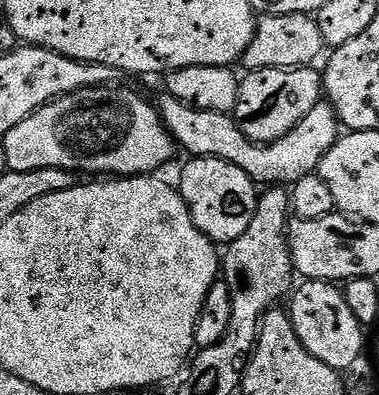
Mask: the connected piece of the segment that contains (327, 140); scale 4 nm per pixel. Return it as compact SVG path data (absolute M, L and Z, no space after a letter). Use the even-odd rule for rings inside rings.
M168 93L161 95L156 105L158 115L166 125L167 132L179 147L187 150L187 155L195 158L219 158L236 164L256 184L265 184L274 188L279 184L292 184L300 180L300 176L308 176L317 171L320 160L324 160L327 152L338 143L340 123L334 116L334 109L329 102L318 103L288 136L280 136L280 140L269 144L250 142L244 132L234 123L230 114L220 112L204 112L200 108L186 106Z

